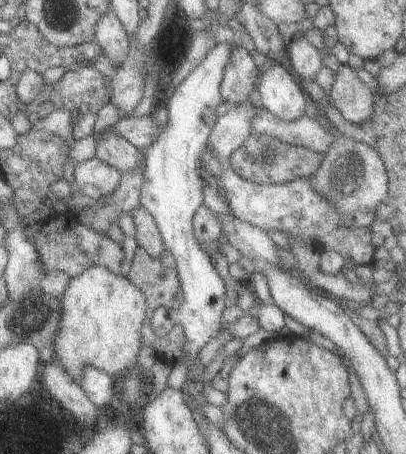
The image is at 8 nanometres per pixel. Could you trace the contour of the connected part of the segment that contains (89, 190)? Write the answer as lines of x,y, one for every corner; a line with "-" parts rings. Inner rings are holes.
97,157
84,160
75,166
72,192
100,199
112,193
120,183
121,173

